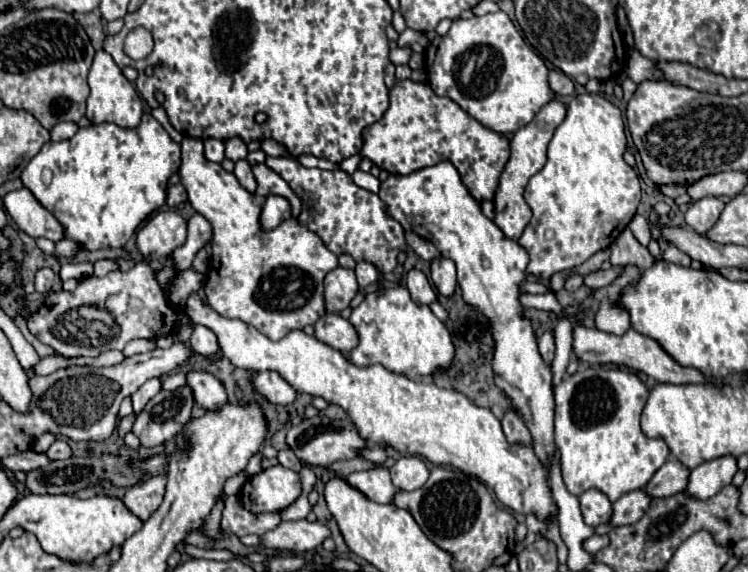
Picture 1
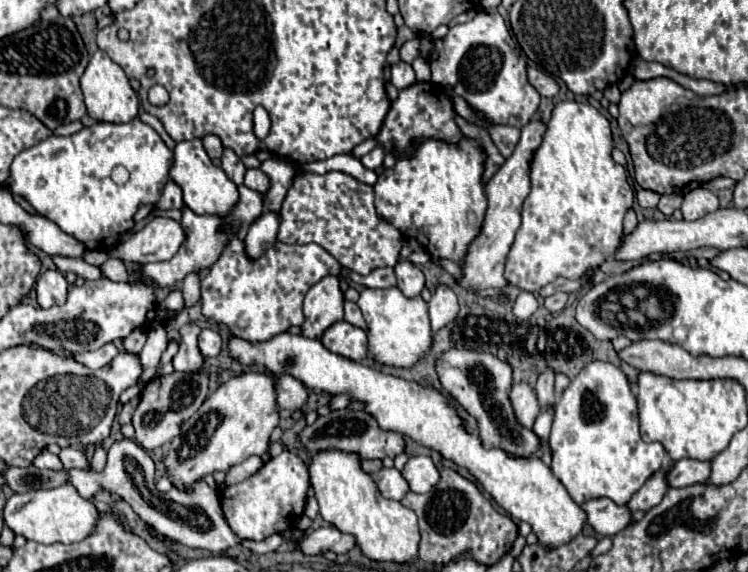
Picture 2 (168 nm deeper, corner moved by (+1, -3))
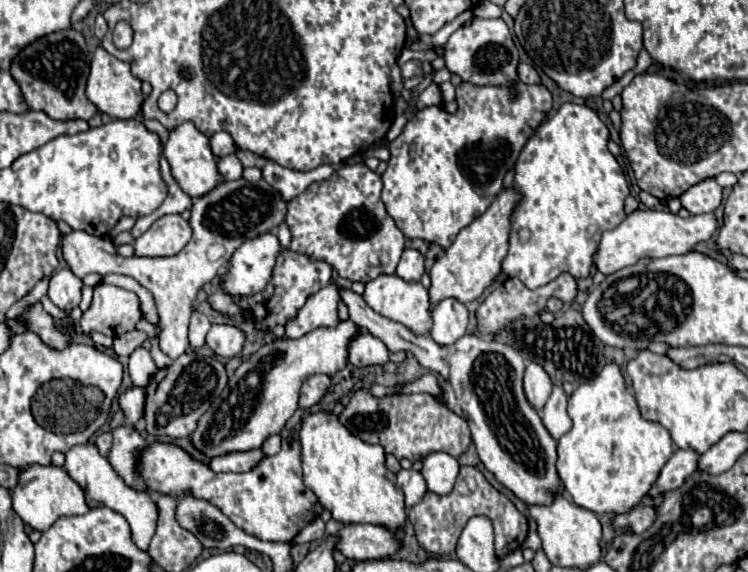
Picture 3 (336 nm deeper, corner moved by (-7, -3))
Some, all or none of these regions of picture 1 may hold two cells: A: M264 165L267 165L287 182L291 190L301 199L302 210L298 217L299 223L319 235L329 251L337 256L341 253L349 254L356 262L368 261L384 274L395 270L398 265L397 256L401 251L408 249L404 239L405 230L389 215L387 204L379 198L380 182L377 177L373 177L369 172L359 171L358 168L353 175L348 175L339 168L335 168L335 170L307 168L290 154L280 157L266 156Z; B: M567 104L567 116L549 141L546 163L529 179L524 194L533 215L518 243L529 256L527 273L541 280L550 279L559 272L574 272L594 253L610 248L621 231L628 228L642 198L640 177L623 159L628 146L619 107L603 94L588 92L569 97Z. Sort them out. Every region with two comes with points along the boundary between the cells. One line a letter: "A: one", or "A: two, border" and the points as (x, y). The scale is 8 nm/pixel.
A: two, border (352, 175), (352, 180), (355, 183), (377, 194)
B: one

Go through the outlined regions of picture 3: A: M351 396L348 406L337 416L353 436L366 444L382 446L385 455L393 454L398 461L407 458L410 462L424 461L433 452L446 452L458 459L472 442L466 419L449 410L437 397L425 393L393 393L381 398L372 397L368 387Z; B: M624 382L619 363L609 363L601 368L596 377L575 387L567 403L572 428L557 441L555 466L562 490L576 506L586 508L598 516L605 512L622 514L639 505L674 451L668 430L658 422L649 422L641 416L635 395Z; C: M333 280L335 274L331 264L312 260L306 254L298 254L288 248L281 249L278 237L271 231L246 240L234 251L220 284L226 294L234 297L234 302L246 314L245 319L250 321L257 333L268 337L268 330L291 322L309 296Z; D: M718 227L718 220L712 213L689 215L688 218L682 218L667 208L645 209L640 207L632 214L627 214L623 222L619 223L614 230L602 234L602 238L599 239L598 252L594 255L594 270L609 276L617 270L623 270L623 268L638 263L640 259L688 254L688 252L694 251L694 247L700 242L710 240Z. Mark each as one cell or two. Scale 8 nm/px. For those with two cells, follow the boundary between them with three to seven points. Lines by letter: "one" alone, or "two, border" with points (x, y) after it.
A: one
B: one
C: two, border (281, 249), (264, 287), (260, 291), (234, 297)
D: one

